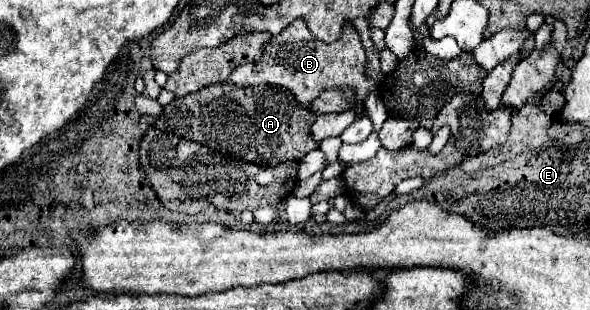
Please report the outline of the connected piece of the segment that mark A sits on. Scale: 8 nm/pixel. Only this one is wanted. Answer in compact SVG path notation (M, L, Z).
M224 83L174 99L156 119L156 127L160 131L208 145L208 149L216 149L218 153L224 153L224 145L228 145L226 155L258 167L276 167L286 161L300 161L306 153L318 147L310 131L312 117L314 113L296 105L296 99L286 89L272 85L242 89L234 83Z

